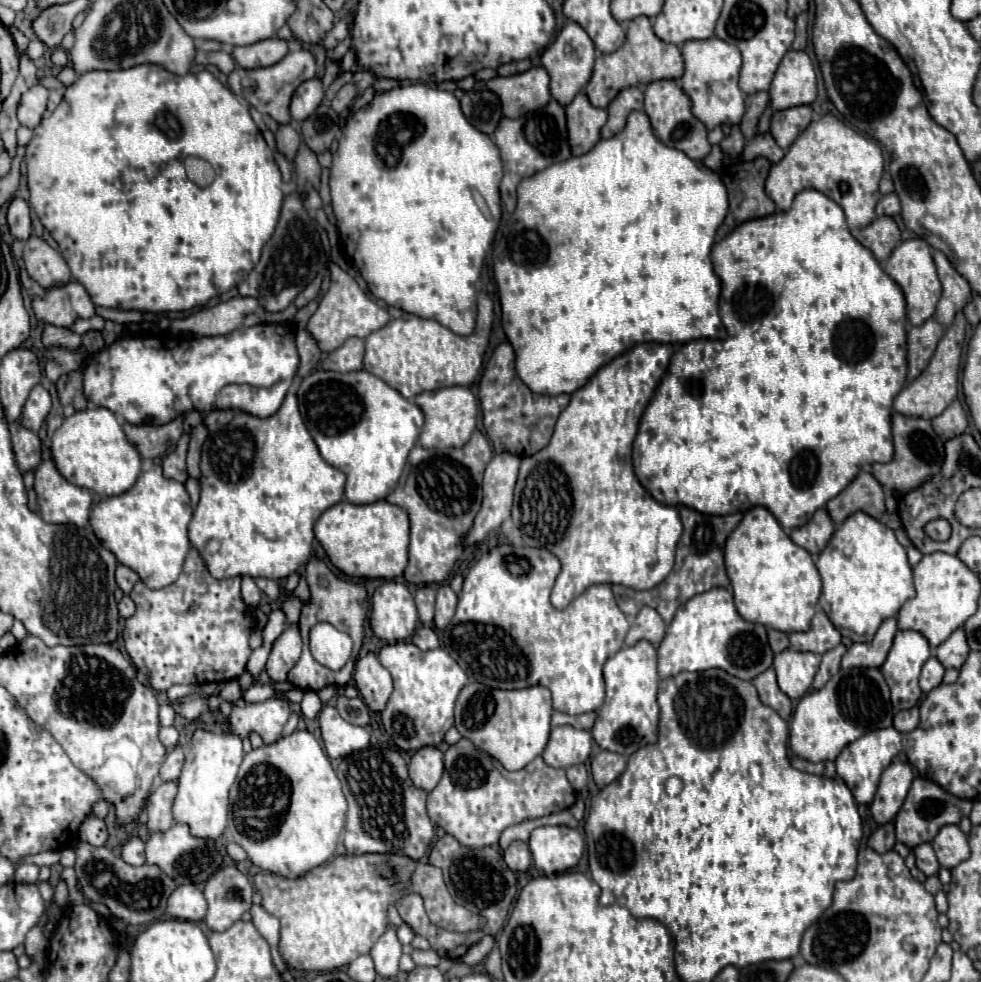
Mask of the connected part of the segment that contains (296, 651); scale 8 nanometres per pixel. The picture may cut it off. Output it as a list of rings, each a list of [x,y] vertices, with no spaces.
[[[290,624],[272,644],[272,650],[266,662],[268,676],[276,682],[284,682],[290,668],[298,662],[300,652],[302,652],[302,638],[298,632],[298,624]]]

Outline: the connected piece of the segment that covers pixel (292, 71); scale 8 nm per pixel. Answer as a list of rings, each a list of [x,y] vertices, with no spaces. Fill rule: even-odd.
[[[294,50],[288,52],[280,62],[268,66],[268,68],[256,68],[256,70],[244,70],[244,68],[234,68],[232,74],[228,74],[228,86],[234,94],[242,94],[242,98],[246,102],[250,102],[250,106],[268,106],[268,114],[280,122],[280,124],[288,124],[290,118],[290,98],[294,94],[294,90],[316,76],[316,58],[310,50]]]

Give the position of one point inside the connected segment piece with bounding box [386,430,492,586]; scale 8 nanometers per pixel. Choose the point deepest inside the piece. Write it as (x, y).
(442, 491)

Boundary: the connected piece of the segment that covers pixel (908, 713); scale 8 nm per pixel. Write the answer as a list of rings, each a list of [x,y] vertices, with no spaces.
[[[918,706],[908,708],[908,710],[900,710],[900,712],[894,716],[894,728],[896,728],[898,732],[912,732],[912,730],[918,726],[918,720],[920,720]]]

